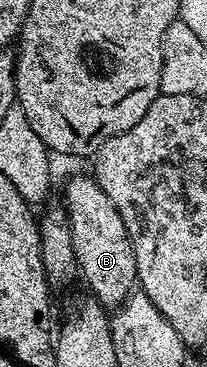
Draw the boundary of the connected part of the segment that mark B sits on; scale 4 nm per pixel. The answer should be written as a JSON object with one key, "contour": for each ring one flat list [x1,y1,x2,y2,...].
{"contour":[[85,173,75,176,66,185,63,210,69,217,77,270,89,286,88,294,106,309,120,307,133,294,138,281,135,249,131,245,127,225,123,225,123,217,119,217,119,209,115,209,111,197,99,189,92,174]]}

